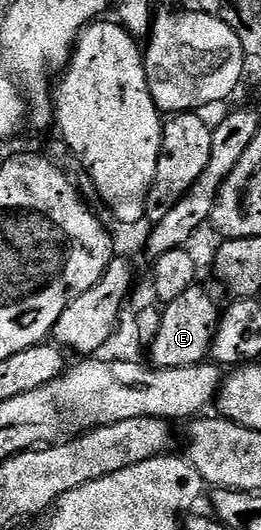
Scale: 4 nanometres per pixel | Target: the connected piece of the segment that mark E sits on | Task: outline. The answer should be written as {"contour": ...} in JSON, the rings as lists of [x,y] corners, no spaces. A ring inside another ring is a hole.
{"contour":[[[201,284],[188,287],[182,296],[176,296],[176,300],[161,307],[159,331],[156,332],[154,342],[148,347],[151,358],[149,361],[160,370],[205,363],[219,317],[220,306],[214,303],[213,296]]]}

